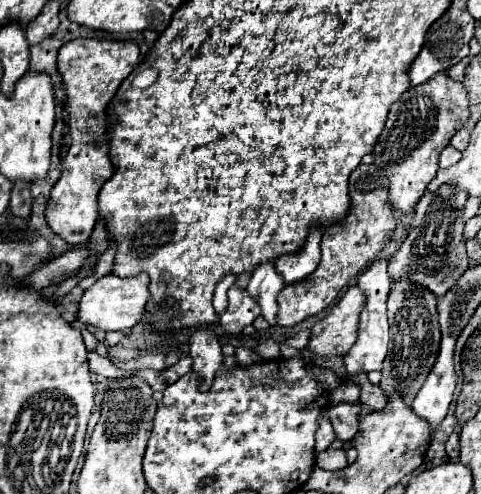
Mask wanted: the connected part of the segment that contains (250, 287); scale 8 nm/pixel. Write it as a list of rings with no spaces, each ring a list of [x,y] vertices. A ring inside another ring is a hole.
[[[273,262],[269,264],[261,264],[249,284],[247,284],[247,292],[257,300],[259,308],[261,308],[261,316],[269,322],[269,326],[277,324],[277,294],[285,288],[281,276],[275,272]]]

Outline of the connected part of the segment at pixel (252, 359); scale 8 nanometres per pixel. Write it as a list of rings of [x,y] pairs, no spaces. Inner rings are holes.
[[[243,346],[237,348],[235,358],[237,358],[239,364],[245,364],[245,366],[251,366],[251,364],[259,364],[259,362],[263,362],[263,358],[261,358],[257,352],[253,352],[253,350],[249,350],[249,348],[243,348]]]

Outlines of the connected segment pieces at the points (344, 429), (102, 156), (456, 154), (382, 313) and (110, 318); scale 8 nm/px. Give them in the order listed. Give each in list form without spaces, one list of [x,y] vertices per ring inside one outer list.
[[[337,404],[335,408],[329,410],[329,418],[333,422],[333,430],[337,440],[351,440],[359,428],[357,420],[357,404]]]
[[[71,40],[61,46],[57,56],[57,70],[61,74],[69,116],[71,144],[63,158],[63,172],[51,190],[45,218],[49,228],[61,236],[67,244],[79,246],[89,240],[89,234],[97,222],[97,194],[107,178],[113,174],[113,166],[107,152],[105,108],[119,84],[139,64],[139,46],[135,42],[119,40]]]
[[[447,146],[447,148],[441,152],[441,156],[439,156],[439,168],[449,168],[449,166],[457,164],[459,158],[461,158],[461,152],[455,150],[453,146]]]
[[[387,258],[375,260],[357,280],[357,286],[365,292],[365,308],[361,310],[359,316],[359,332],[353,348],[343,356],[345,370],[347,374],[359,374],[359,372],[371,372],[371,370],[381,370],[387,346],[389,346],[389,324],[387,324],[387,294],[391,288],[391,280],[387,274]]]
[[[139,274],[135,278],[119,278],[119,276],[103,276],[99,278],[91,288],[85,290],[81,302],[77,320],[81,320],[87,326],[95,326],[103,332],[123,332],[133,328],[143,314],[145,302],[149,300],[149,276]]]

